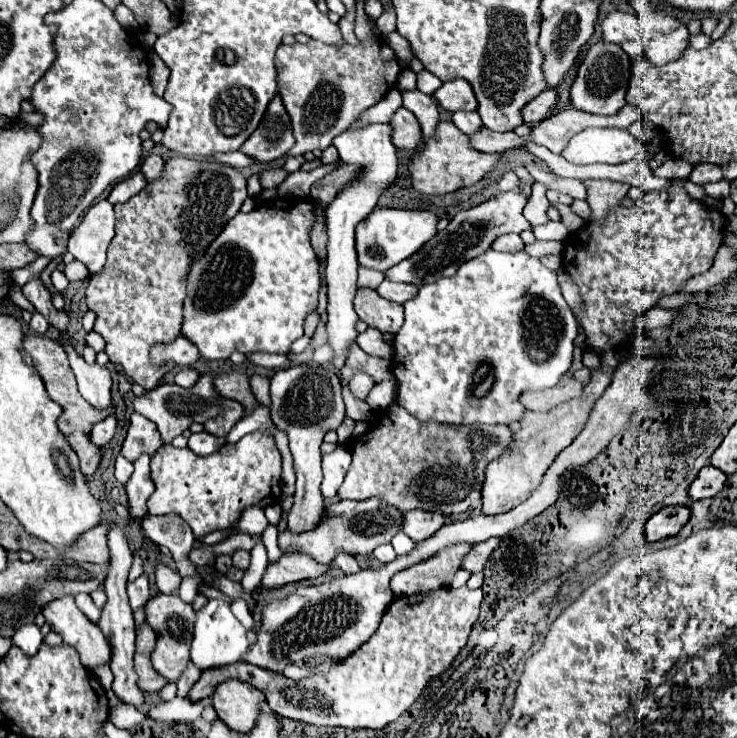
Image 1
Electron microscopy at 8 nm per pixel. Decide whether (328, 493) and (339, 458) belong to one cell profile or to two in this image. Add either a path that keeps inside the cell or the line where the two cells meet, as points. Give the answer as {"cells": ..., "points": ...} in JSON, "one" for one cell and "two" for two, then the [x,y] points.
{"cells":"one","points":[[333,476]]}

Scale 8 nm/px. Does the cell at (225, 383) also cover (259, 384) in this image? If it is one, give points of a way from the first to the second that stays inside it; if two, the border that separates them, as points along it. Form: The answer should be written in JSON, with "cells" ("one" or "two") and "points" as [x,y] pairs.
{"cells":"two","points":[[248,376],[251,392],[255,395],[255,398],[258,401]]}

